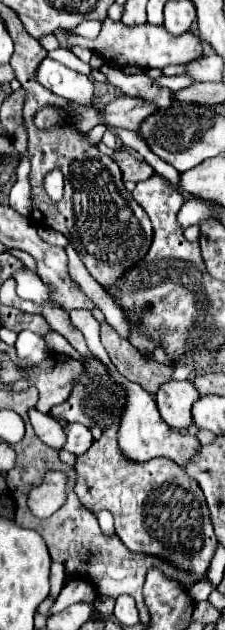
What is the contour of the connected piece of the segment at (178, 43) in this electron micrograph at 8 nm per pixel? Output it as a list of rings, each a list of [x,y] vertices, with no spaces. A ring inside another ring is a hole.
[[[105,18],[101,24],[103,24],[101,32],[99,32],[99,36],[95,40],[75,36],[75,34],[65,36],[65,32],[57,32],[55,36],[59,38],[63,48],[69,48],[69,46],[87,48],[93,54],[101,56],[105,64],[111,64],[111,66],[117,66],[117,68],[123,68],[123,66],[165,68],[165,66],[171,66],[171,64],[187,64],[187,62],[199,58],[201,52],[203,52],[201,40],[191,32],[185,32],[181,36],[171,36],[163,26],[153,26],[153,24],[125,26],[123,22],[113,22],[111,18]]]

